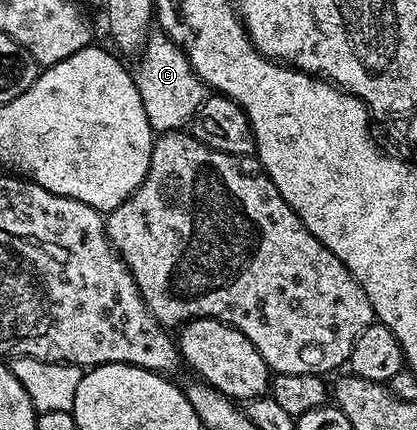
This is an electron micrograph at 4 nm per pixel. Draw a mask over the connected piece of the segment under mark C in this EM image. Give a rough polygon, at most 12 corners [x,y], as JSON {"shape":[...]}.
{"shape":[[163,32],[134,66],[153,131],[187,127],[206,87]]}

